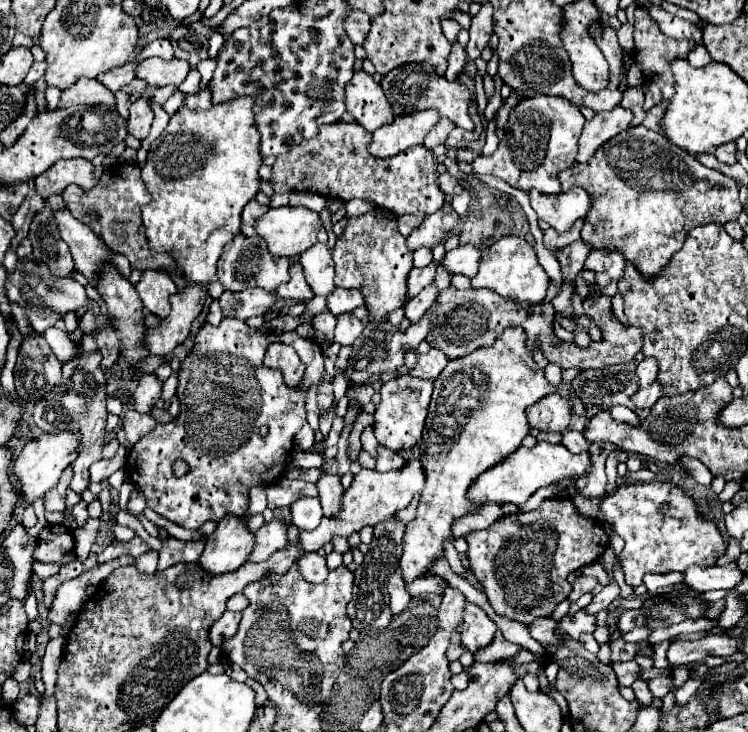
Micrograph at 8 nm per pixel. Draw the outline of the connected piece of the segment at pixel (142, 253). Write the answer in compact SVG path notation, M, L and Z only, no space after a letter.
M119 162L115 166L105 168L101 174L101 180L93 190L81 190L79 186L67 186L63 190L63 200L69 212L87 224L113 252L123 254L129 258L131 266L137 270L157 270L157 268L169 268L175 272L175 262L169 254L155 254L147 246L147 238L141 224L139 206L147 204L151 200L147 188L141 180L141 168L133 162Z

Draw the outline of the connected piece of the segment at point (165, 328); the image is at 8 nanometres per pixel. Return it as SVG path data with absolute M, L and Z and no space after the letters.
M187 284L183 292L171 296L171 314L163 318L153 330L147 330L145 344L151 354L165 356L173 348L183 344L189 336L191 322L201 314L207 298L207 288L197 284Z

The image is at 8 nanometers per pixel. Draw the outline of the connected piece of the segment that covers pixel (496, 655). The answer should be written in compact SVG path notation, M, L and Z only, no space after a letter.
M497 630L493 642L491 642L485 650L479 650L479 652L475 654L475 662L487 664L487 662L503 662L503 660L511 660L511 658L517 656L519 650L521 650L521 648L519 648L517 644L507 642L507 640L503 638L503 634Z

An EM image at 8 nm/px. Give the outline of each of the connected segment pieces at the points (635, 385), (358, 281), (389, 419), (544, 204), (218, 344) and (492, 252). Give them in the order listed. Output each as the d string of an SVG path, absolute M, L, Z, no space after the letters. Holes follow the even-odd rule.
M637 362L585 370L571 382L571 388L583 400L583 404L599 404L605 408L623 404L631 408L639 418L645 418L647 410L637 410L631 402L633 394L639 390L639 378L635 368Z
M367 212L361 216L345 216L347 226L331 250L335 262L335 286L357 288L369 310L369 320L385 322L389 312L403 306L407 292L407 274L413 268L413 254L407 248L407 238L399 234L397 222L383 214Z
M413 377L410 382L405 378L395 378L381 388L381 404L375 412L375 436L379 444L387 446L389 450L401 452L413 448L421 440L421 432L425 426L427 406L431 400L433 382L425 378Z
M571 188L569 192L545 196L531 190L531 208L537 212L539 220L545 220L557 232L567 232L575 220L583 218L591 208L591 196L583 188Z
M223 318L219 326L203 324L193 340L193 348L181 362L177 378L177 398L181 402L181 414L171 424L159 424L151 434L141 438L129 452L125 470L131 482L145 494L147 506L159 516L175 522L183 528L199 528L207 520L221 520L225 514L243 516L249 508L249 488L269 486L283 474L289 452L293 448L295 432L305 424L305 390L319 382L323 376L323 352L319 344L303 340L297 332L259 332L249 328L239 318ZM271 342L283 342L295 348L299 358L307 364L303 378L303 390L289 388L283 378L269 374L263 366L265 348ZM267 426L267 438L261 438L259 428ZM183 458L189 464L189 474L177 478L171 470L173 462Z
M505 236L497 240L493 246L483 250L481 266L477 276L471 280L473 288L489 288L505 298L517 300L517 302L531 302L539 304L547 296L549 288L549 276L543 270L543 266L537 260L537 254L533 246L527 240L521 240L517 236Z

